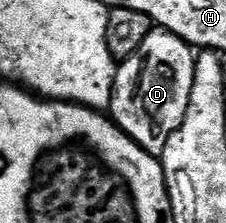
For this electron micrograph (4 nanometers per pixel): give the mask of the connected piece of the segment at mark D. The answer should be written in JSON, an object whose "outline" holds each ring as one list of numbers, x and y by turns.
{"outline":[[156,27,144,38,133,55,122,61,116,69,114,94,111,97,109,111,112,121,150,155,162,157,169,136,181,126,181,122,185,118,189,98,192,96,195,59,196,55,192,47,188,46,182,38,164,30,163,27]]}

